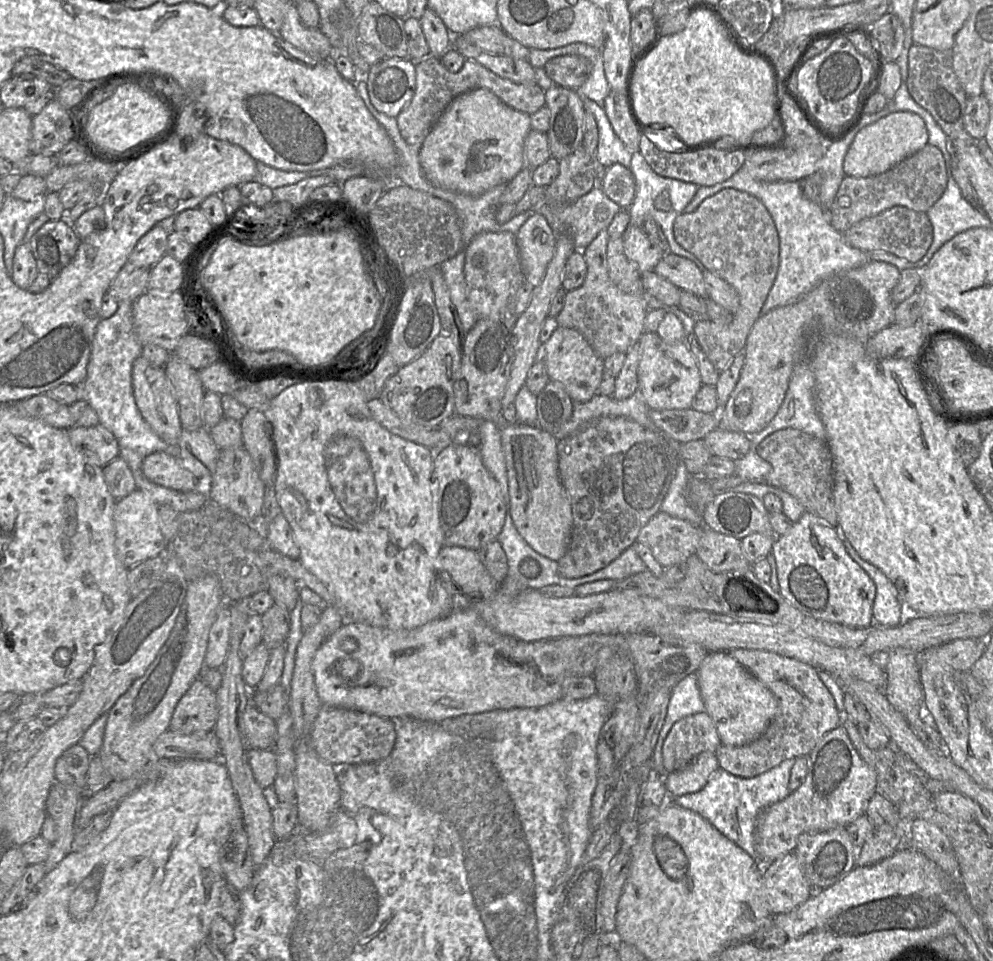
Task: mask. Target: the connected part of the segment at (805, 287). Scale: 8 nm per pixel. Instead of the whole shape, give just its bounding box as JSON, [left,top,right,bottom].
[683,168,870,315]

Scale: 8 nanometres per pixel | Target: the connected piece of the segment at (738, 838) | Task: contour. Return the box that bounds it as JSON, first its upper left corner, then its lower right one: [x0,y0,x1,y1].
[670,759,795,859]

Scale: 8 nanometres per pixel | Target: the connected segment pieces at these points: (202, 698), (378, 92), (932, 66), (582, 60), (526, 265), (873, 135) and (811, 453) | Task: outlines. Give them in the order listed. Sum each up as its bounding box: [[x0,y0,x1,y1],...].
[[169,677,218,734],[368,58,416,118],[907,43,967,137],[544,55,592,90],[516,213,557,286],[843,111,928,177],[756,428,838,527]]

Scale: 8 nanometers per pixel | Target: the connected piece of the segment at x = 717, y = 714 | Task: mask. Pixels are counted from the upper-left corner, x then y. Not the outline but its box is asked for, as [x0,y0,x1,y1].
[695,652,777,746]

